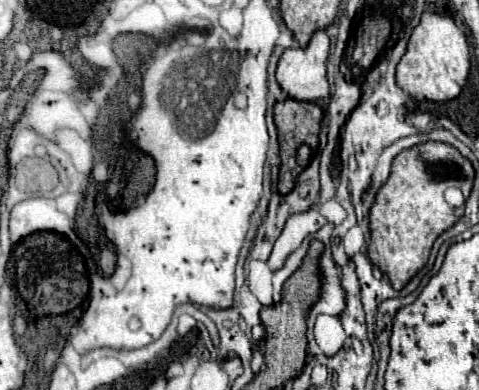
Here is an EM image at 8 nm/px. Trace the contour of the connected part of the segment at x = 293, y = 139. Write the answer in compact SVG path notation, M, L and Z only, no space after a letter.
M286 98L276 104L274 108L274 122L278 128L278 140L280 140L280 180L278 180L278 192L288 194L296 178L302 172L302 166L296 162L296 150L300 144L308 144L312 150L318 148L318 132L320 132L320 122L322 122L322 108L314 102L300 102L294 98Z

